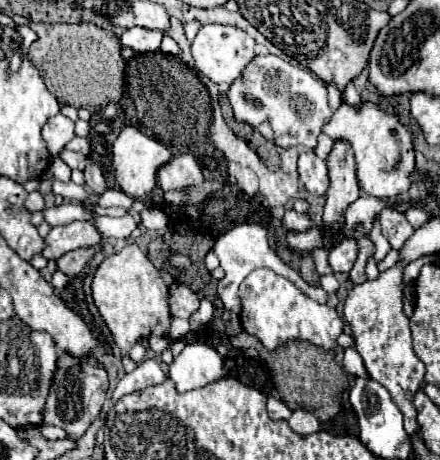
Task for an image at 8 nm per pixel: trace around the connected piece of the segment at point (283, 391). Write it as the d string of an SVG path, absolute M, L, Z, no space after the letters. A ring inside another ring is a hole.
M245 331L231 337L231 345L237 347L237 349L253 347L253 349L259 351L261 359L267 363L267 367L273 373L273 383L275 383L281 399L287 403L289 409L293 409L293 411L295 409L305 409L305 411L311 411L311 413L317 411L317 418L321 422L333 419L340 412L341 397L339 395L342 395L350 384L350 379L347 373L343 371L343 367L337 365L343 359L343 349L341 347L337 347L335 351L325 351L325 355L323 355L323 349L313 345L313 343L289 341L283 347L279 347L275 351L269 351L267 347L261 345L261 341L257 337L247 335Z

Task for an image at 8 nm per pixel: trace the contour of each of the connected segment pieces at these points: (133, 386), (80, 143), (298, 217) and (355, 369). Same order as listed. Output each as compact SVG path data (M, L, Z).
M145 359L145 361L141 361L141 363L135 367L135 371L127 373L127 375L119 381L117 389L113 391L113 399L123 397L125 393L141 391L141 389L145 389L145 387L161 385L165 379L167 379L167 377L165 377L159 361L157 361L157 359Z
M73 137L67 145L65 145L65 149L71 149L71 151L79 151L79 153L83 153L83 155L89 155L91 153L91 145L89 145L89 139L85 139L85 137Z
M287 209L281 223L287 231L305 231L313 225L313 221L305 213L297 213L295 209Z
M351 347L345 349L343 367L345 367L345 371L347 371L349 375L353 375L353 377L369 377L369 373L367 373L367 369L365 369L365 365L363 365L361 355L359 355L355 349L351 349Z

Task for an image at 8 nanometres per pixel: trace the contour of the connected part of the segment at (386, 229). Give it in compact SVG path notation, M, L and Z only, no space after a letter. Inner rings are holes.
M383 209L379 213L379 221L383 227L383 235L389 239L393 249L401 249L403 243L413 235L413 227L397 209Z

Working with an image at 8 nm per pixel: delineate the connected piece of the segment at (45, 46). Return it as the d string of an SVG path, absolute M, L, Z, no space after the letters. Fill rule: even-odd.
M31 23L31 29L39 39L29 47L27 57L39 69L47 89L61 105L97 111L121 99L125 59L121 55L119 37L113 31L105 31L93 23Z

